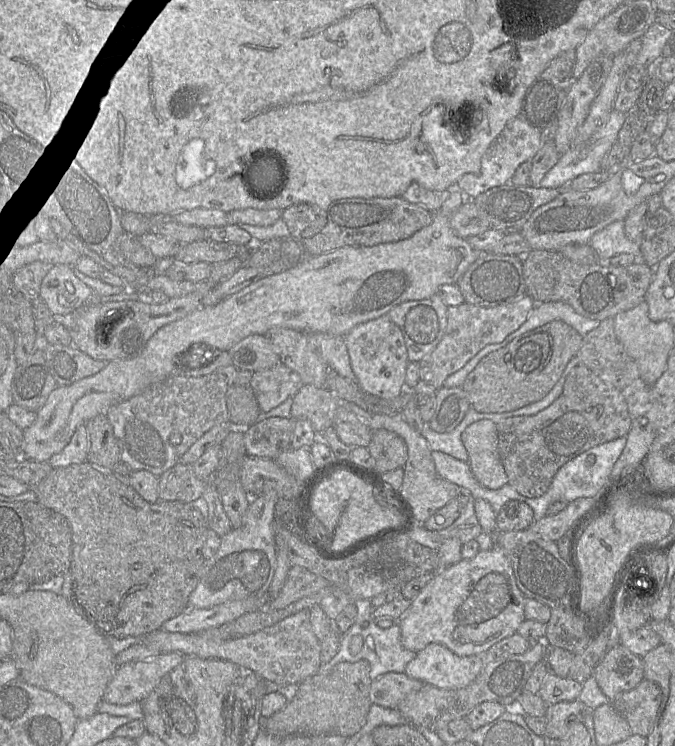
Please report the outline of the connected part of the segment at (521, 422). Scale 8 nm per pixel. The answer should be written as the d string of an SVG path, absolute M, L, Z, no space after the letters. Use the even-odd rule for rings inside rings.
M577 365L566 378L561 395L550 406L535 415L511 417L497 424L498 452L508 484L522 496L540 497L565 463L592 447L627 437L631 427L628 406L621 390L605 383L584 365Z

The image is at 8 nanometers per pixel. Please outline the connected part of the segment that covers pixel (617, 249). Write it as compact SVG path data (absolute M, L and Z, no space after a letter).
M615 221L596 232L588 244L596 251L601 262L607 262L611 257L627 253L634 255L635 263L643 263L640 243L626 237L624 221Z

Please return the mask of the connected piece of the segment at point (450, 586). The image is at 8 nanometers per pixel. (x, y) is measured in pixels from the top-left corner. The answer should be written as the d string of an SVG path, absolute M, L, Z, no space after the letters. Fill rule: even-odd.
M497 533L495 534L495 546L492 549L487 551L479 551L474 558L470 560L462 559L460 560L460 562L453 564L451 566L448 566L447 568L440 571L439 573L436 573L433 576L432 580L417 595L417 597L415 597L411 601L407 611L397 621L401 629L401 644L404 648L417 653L421 651L422 649L424 649L427 645L431 643L437 643L437 644L444 645L453 653L461 657L473 656L473 655L484 655L487 652L487 650L490 647L492 647L494 644L498 643L499 641L507 637L514 635L518 631L520 625L525 620L524 606L525 606L526 597L517 586L511 562L506 556L506 554L504 553L504 551L502 550L502 548L500 548L497 545L496 536L497 536Z

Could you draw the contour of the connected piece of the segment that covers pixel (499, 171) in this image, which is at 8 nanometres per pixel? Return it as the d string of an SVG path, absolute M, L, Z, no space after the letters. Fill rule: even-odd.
M521 117L507 122L501 133L491 143L481 159L479 174L464 174L456 183L456 187L471 198L490 188L510 183L516 169L524 162L531 161L542 147L541 129L531 126Z

